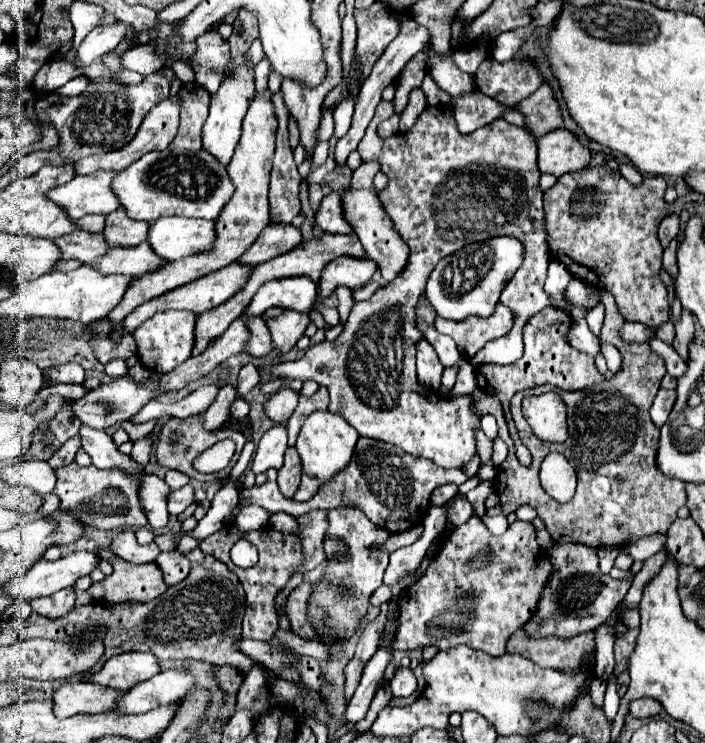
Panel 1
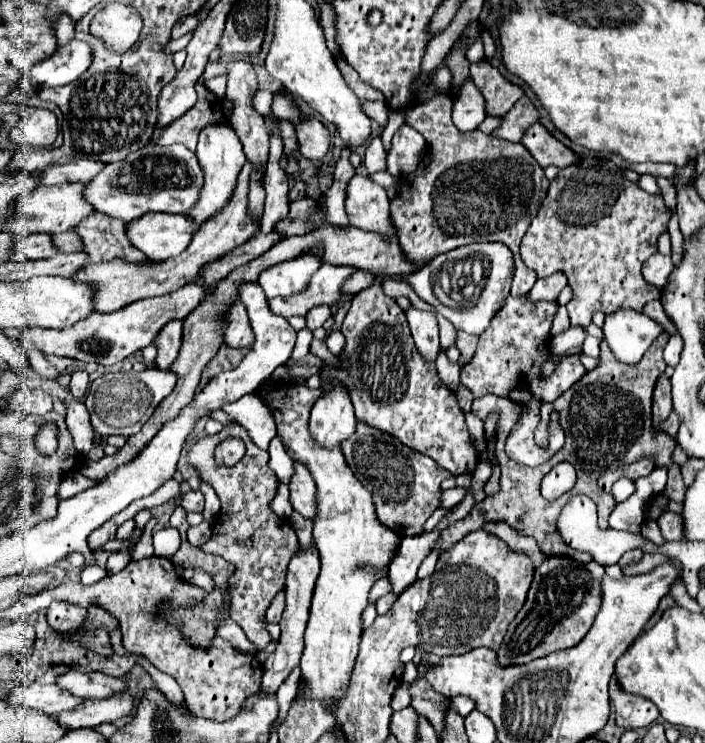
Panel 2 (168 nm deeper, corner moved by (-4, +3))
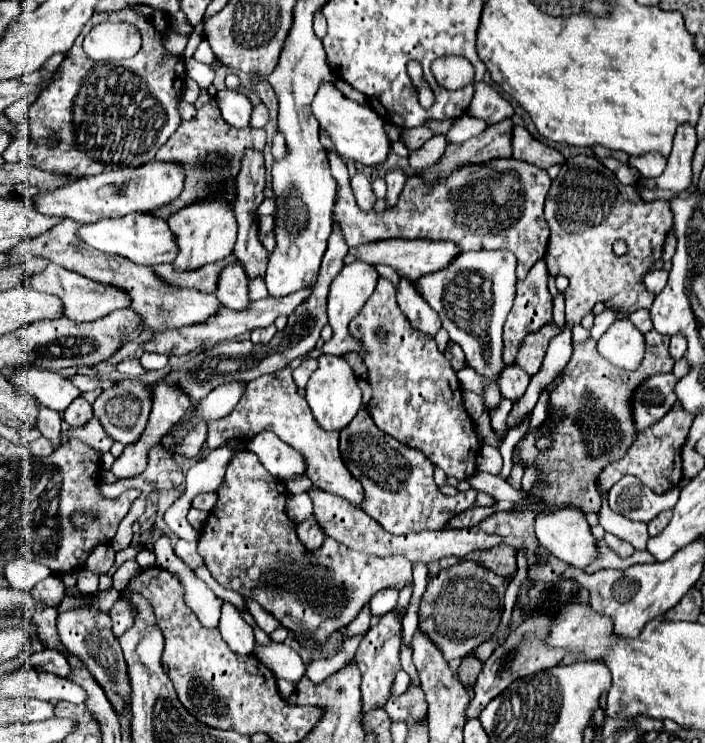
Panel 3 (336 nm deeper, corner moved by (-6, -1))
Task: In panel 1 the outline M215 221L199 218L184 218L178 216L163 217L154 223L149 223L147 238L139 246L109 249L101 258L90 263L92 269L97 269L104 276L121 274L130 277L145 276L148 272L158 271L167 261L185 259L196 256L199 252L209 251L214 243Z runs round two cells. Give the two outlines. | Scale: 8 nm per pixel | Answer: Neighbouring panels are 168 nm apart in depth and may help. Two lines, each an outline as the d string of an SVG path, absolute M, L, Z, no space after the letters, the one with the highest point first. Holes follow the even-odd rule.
M178 216L149 223L146 243L166 261L196 256L214 243L215 221Z
M148 243L139 246L109 249L101 258L90 263L92 269L97 269L104 276L121 274L130 277L145 276L148 272L158 271L166 260L153 252Z

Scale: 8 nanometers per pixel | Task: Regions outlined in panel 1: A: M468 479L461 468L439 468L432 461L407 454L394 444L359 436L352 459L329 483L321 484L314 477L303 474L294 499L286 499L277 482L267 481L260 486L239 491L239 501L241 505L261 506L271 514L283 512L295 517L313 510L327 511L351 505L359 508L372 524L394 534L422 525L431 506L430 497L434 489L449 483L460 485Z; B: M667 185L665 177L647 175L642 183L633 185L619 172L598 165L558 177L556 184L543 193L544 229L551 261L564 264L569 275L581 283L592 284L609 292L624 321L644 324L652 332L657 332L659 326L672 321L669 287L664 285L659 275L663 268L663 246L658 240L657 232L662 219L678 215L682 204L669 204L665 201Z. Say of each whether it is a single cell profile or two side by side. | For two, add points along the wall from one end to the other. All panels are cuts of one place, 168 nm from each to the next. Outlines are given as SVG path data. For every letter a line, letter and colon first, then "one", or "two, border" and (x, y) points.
A: two, border (322, 484), (318, 491), (309, 499), (305, 501), (293, 499)
B: one

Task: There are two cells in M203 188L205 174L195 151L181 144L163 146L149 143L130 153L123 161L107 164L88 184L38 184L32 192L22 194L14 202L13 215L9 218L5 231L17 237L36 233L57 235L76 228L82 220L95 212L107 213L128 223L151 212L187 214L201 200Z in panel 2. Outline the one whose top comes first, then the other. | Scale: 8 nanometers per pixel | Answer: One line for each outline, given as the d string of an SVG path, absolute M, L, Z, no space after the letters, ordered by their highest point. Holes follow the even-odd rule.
M149 143L142 146L142 149L130 153L128 157L123 158L123 161L110 162L103 167L102 172L87 184L85 198L94 207L95 212L107 213L111 217L130 223L151 212L187 214L189 209L193 209L201 200L203 188L205 188L205 174L195 151L181 144L163 146Z
M81 182L52 186L38 184L32 192L22 194L14 202L13 215L9 218L5 231L19 237L36 233L57 235L66 232L67 229L76 228L82 220L95 213L94 207L86 201L86 186L87 183Z

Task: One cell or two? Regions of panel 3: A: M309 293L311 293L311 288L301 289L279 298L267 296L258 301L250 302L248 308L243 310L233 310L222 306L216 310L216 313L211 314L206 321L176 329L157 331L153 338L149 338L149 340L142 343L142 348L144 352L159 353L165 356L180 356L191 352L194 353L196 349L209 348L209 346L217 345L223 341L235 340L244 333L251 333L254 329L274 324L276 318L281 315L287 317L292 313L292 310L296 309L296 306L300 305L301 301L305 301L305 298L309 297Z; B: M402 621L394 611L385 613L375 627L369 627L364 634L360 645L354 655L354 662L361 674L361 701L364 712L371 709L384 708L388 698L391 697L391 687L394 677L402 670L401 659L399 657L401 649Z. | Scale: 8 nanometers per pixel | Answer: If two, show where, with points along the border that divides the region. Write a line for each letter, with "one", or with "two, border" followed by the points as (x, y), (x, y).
A: one
B: one

